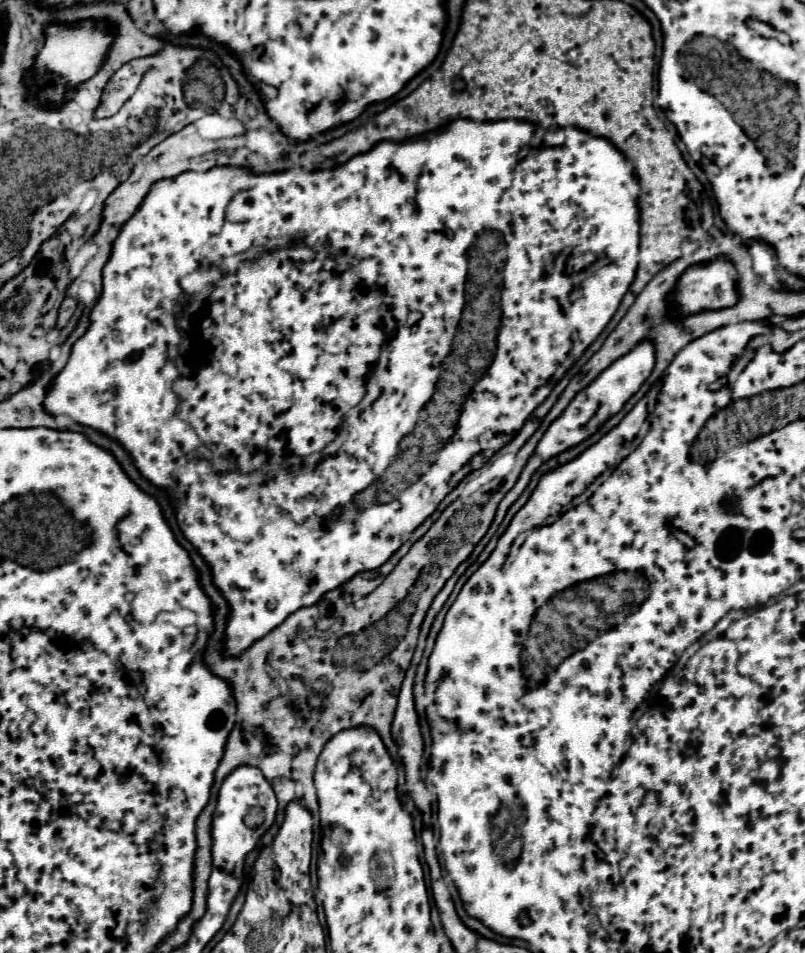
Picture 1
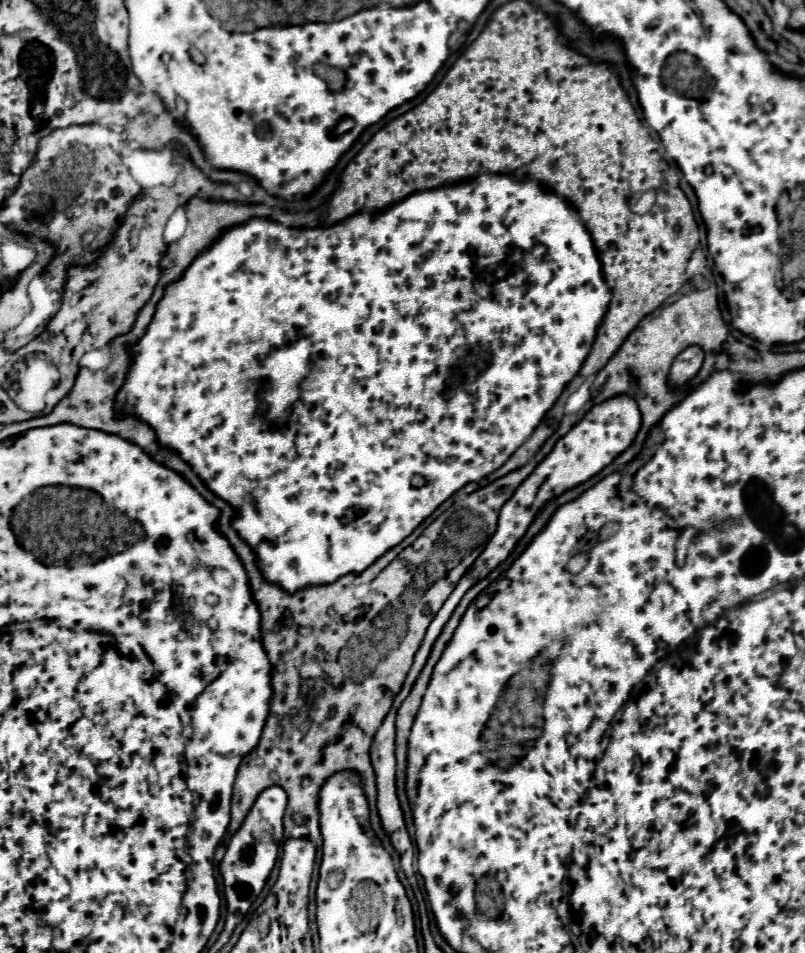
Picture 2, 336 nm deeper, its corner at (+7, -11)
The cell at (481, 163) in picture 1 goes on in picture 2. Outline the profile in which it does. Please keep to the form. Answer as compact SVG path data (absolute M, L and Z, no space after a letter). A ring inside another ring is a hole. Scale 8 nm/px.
M488 172L472 178L470 182L464 180L458 184L446 184L442 188L414 192L404 200L386 206L384 210L372 214L356 212L354 216L330 228L288 228L270 218L250 218L242 224L226 228L220 238L210 244L210 248L206 248L192 260L180 280L164 288L164 296L156 304L156 312L144 336L128 346L132 364L122 388L118 390L116 408L130 412L138 420L146 422L156 432L156 440L162 448L168 448L172 452L176 450L180 458L192 466L200 480L234 508L236 514L230 524L238 532L238 536L254 550L256 564L264 580L280 586L288 594L296 594L298 590L308 586L332 584L350 572L364 572L382 554L410 536L412 530L456 490L460 490L468 482L478 482L480 478L498 470L534 432L544 414L562 394L564 386L582 368L596 340L596 332L606 316L610 300L612 292L604 280L600 258L596 256L592 236L578 216L578 210L570 206L570 202L560 194L532 180L526 180L518 172ZM526 238L532 240L526 244ZM538 244L546 246L546 262L552 270L552 280L546 286L532 284L522 268L504 268L504 260L508 258L508 250L512 246L522 248L522 252L530 252ZM478 280L484 282L484 286L492 282L490 292L482 292ZM372 300L376 304L376 310L372 306ZM478 342L482 342L490 352L490 368L482 372L466 392L472 402L446 402L442 398L442 384L446 382L452 364L464 350L470 350ZM311 355L316 358L311 359ZM305 356L308 356L312 370L300 384L300 400L292 406L290 426L284 426L282 430L270 430L266 424L260 424L260 416L266 414L266 406L258 400L257 389L262 392L268 379L278 380L283 377L283 374L280 376L280 371L293 369L293 361L303 361ZM416 480L424 484L414 486ZM318 494L322 496L322 502L316 500Z

